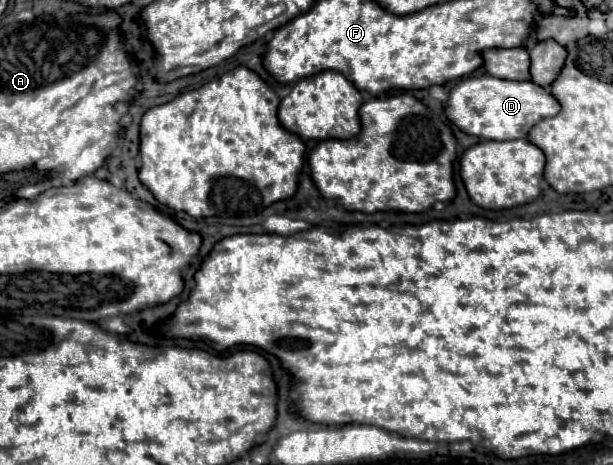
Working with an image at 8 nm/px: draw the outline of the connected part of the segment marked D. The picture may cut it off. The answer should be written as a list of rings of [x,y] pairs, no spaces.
[[[489,74],[469,76],[459,80],[445,104],[445,116],[465,134],[485,140],[515,140],[525,138],[527,132],[543,118],[551,118],[561,110],[553,94],[533,82],[499,80]]]

